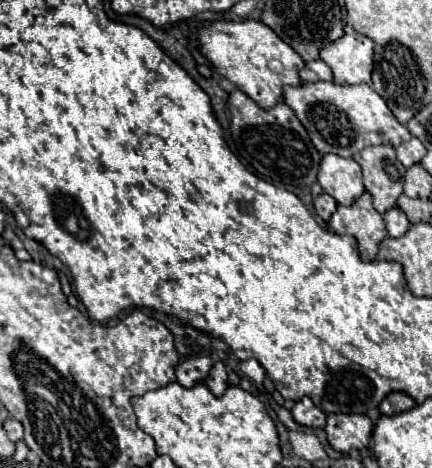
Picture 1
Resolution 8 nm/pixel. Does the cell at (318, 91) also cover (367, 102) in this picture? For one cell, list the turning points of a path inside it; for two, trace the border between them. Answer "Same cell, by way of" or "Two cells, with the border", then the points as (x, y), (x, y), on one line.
Same cell, by way of (342, 96)

